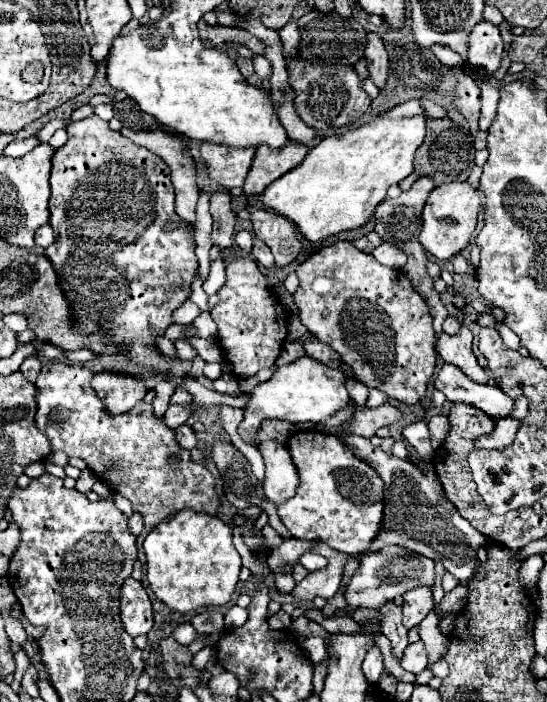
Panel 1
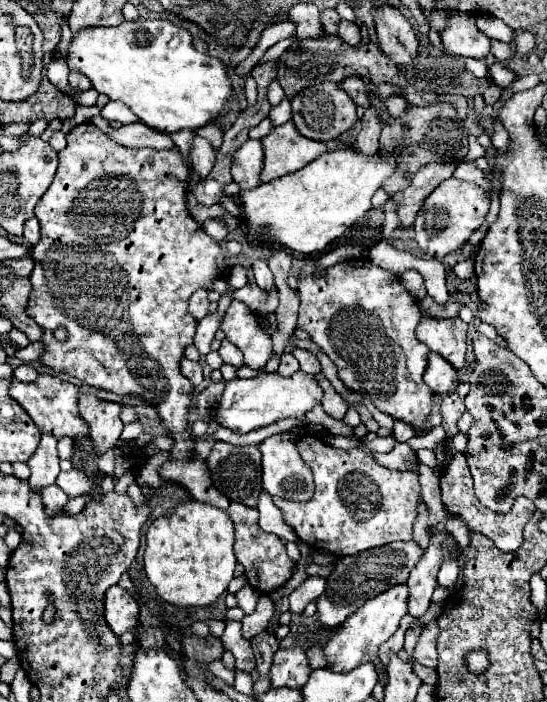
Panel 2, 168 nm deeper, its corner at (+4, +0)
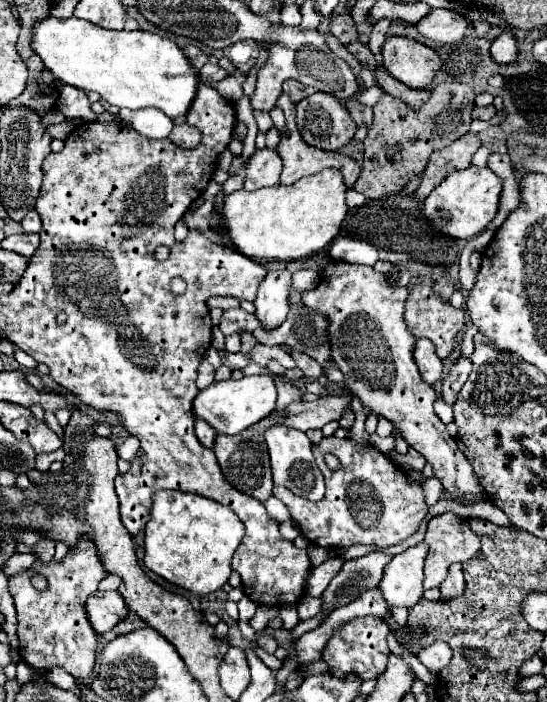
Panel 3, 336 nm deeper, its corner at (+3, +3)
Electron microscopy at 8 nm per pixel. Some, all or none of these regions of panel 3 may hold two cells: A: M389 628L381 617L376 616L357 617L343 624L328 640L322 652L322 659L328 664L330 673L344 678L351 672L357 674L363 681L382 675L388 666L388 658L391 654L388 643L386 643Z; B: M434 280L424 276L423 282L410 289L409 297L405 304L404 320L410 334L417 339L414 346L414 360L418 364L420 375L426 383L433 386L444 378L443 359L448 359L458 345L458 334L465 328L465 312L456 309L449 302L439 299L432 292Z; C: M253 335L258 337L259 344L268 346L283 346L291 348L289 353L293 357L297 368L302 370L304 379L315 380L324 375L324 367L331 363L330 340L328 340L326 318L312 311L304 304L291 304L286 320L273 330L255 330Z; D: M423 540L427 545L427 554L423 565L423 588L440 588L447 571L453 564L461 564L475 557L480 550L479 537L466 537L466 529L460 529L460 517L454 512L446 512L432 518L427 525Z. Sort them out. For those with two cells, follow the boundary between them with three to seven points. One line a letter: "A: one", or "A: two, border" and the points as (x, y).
A: one
B: two, border (417, 339), (420, 337), (428, 339), (433, 344), (435, 352), (442, 359)
C: two, border (292, 350), (304, 352), (323, 367)
D: one

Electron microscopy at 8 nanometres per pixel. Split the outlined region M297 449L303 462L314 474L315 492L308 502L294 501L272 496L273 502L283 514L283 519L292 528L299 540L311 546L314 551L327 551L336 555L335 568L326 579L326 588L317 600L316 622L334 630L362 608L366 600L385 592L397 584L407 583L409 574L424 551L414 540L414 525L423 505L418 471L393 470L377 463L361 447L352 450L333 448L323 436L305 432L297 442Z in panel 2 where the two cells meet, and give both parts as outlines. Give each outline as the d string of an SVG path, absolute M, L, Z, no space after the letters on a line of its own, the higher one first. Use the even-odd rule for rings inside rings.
M305 432L297 442L297 449L303 462L314 474L315 492L308 502L294 501L272 496L273 502L283 514L283 519L292 528L299 540L311 546L314 551L327 551L336 558L356 555L359 552L378 548L395 541L414 540L414 525L423 505L418 471L393 470L377 463L361 447L352 450L333 448L323 436Z
M416 540L395 541L378 548L371 548L356 555L337 558L333 572L326 579L326 588L317 600L316 622L318 625L334 630L362 608L366 600L385 592L397 584L407 583L409 574L417 562L423 557L424 551Z

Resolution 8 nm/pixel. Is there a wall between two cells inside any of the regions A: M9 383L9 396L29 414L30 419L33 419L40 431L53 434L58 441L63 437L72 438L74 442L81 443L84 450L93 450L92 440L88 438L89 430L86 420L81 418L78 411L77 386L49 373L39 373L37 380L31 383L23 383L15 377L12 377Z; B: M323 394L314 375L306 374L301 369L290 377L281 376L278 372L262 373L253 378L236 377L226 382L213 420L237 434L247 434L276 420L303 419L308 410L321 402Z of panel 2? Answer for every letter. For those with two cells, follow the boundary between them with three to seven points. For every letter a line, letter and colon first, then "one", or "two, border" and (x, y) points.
A: one
B: one

